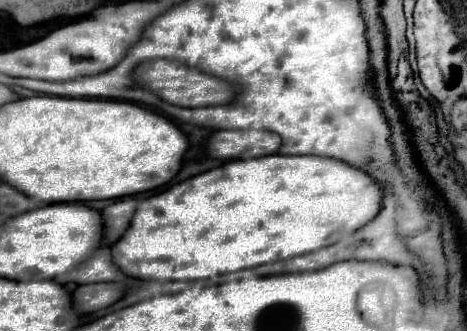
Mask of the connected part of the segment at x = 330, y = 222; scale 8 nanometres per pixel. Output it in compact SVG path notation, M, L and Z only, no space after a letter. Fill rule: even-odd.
M278 153L258 159L236 159L146 199L136 211L126 235L114 245L112 259L126 275L136 279L208 279L334 245L370 223L380 209L380 185L368 173L344 161L318 155Z

